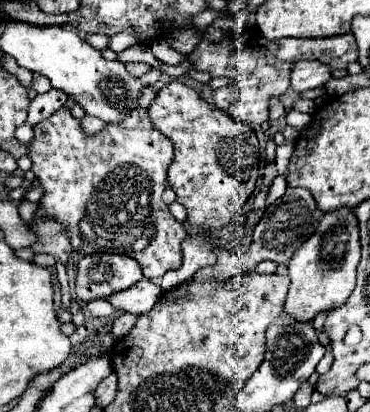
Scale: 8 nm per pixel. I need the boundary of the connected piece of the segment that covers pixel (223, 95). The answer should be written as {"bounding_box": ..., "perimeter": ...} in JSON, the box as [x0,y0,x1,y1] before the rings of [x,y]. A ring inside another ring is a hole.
{"bounding_box":[213,87,237,111],"perimeter":[[[221,87],[213,93],[213,99],[221,111],[229,111],[229,107],[237,101],[237,87]]]}

